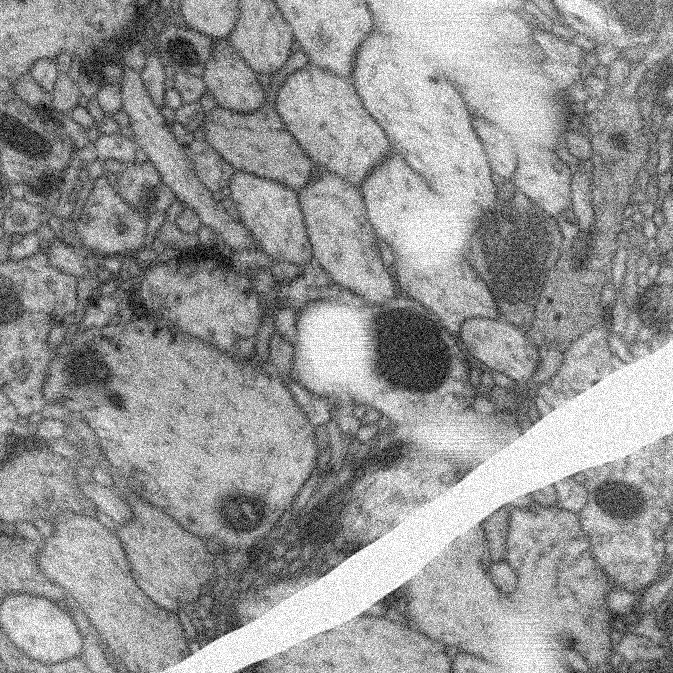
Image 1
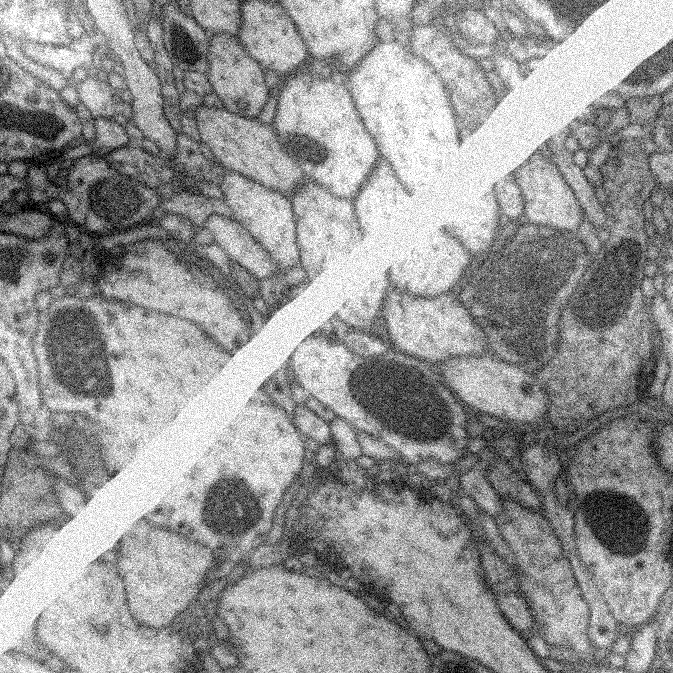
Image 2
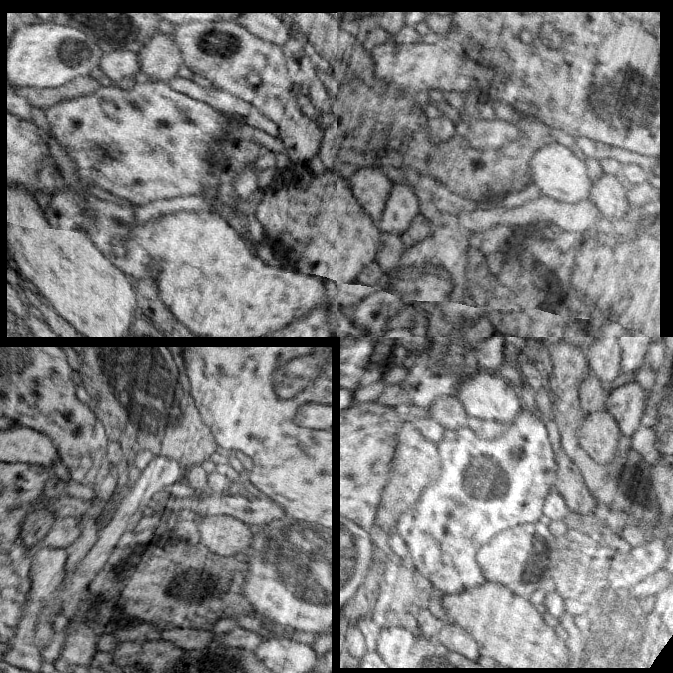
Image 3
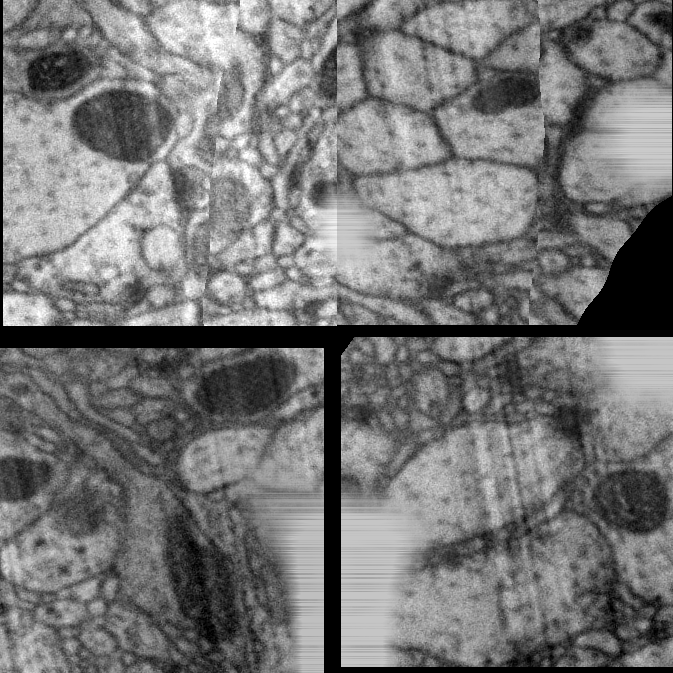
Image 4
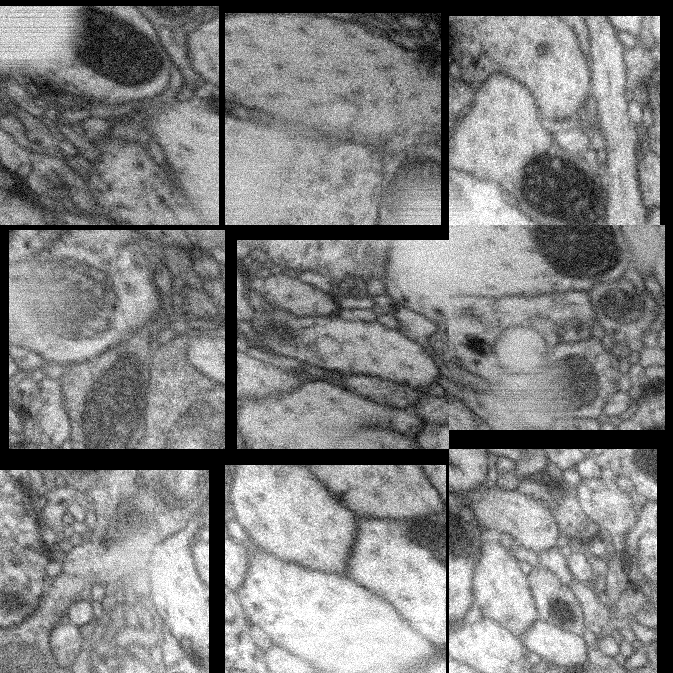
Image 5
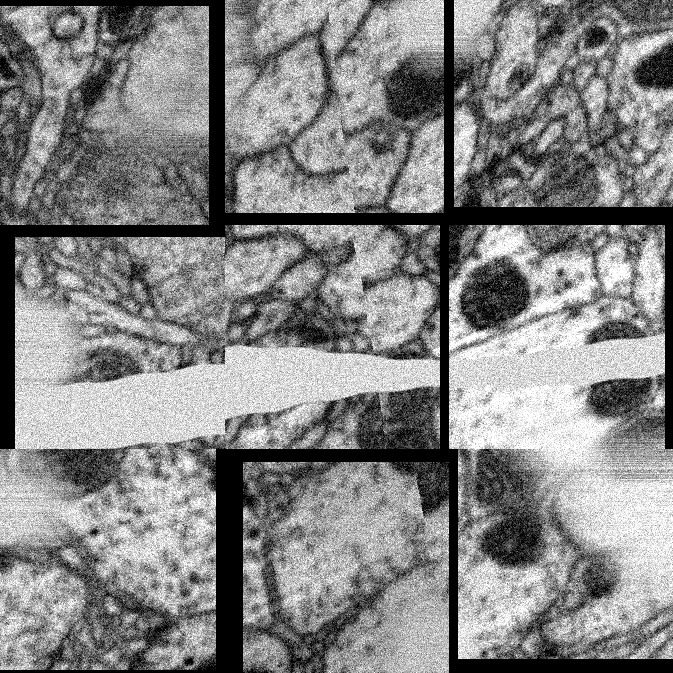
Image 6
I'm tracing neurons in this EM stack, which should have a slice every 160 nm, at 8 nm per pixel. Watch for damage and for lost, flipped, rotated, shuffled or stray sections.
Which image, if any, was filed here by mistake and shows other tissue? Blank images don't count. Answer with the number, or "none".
3

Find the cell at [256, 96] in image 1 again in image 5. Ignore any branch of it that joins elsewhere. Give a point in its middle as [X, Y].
[503, 592]

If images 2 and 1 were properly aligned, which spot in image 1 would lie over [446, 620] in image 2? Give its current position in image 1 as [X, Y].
[450, 615]

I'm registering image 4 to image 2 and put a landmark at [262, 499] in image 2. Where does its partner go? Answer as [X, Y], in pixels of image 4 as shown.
[604, 534]

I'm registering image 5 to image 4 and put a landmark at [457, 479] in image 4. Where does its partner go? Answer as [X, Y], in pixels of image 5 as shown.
[288, 51]

